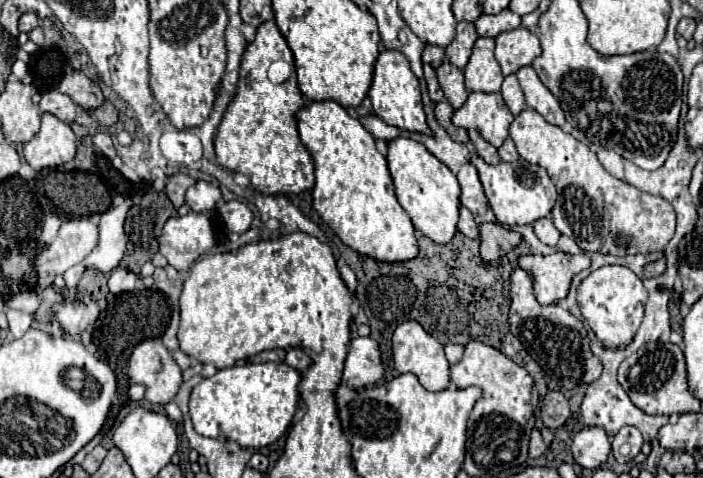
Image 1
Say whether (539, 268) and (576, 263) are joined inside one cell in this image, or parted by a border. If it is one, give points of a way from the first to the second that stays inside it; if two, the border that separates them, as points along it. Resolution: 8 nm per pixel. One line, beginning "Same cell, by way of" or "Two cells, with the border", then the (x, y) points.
Same cell, by way of (557, 268)

